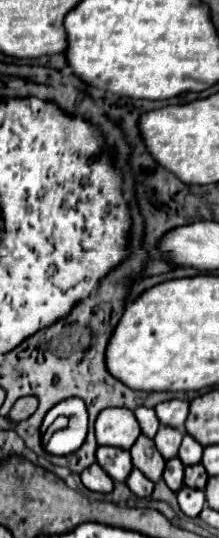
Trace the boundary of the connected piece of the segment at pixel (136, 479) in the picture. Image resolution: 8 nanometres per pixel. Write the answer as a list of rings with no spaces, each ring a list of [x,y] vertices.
[[[134,469],[134,471],[128,475],[126,485],[128,485],[130,491],[132,491],[134,495],[138,495],[138,497],[148,497],[148,495],[152,493],[152,489],[154,489],[154,483],[152,483],[150,479],[146,479],[138,469]]]

